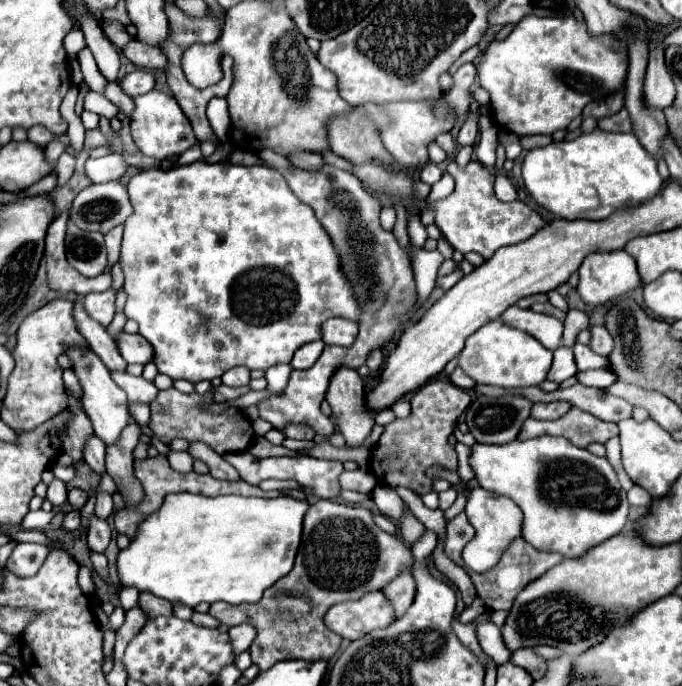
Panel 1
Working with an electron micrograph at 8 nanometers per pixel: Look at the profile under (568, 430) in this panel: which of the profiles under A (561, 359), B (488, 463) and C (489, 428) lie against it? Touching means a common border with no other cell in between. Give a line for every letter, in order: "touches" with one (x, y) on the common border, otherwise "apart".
A: apart
B: touches (553, 435)
C: touches (522, 424)

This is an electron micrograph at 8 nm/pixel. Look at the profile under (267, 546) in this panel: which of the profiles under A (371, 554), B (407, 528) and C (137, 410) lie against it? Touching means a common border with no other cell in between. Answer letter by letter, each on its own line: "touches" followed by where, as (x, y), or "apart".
A: touches (276, 580)
B: apart
C: apart

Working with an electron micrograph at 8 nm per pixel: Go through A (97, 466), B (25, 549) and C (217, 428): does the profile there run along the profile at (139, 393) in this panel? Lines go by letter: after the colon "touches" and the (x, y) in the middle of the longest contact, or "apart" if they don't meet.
A: apart
B: apart
C: touches (155, 399)

